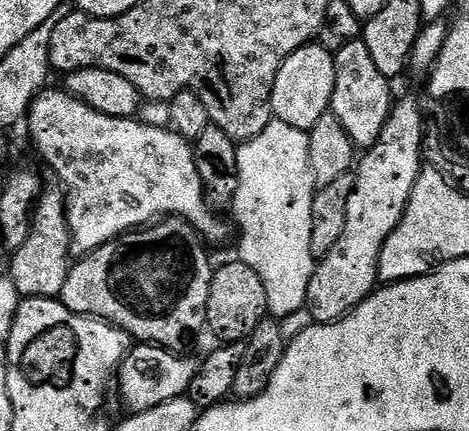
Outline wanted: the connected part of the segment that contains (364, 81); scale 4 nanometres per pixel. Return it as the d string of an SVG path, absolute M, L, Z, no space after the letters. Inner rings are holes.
M362 38L345 45L345 49L334 52L334 56L335 84L330 114L341 121L356 148L369 148L381 137L387 119L391 116L392 80L386 79L381 69L377 69L377 64L373 62L373 56L369 53L369 48L363 44Z

